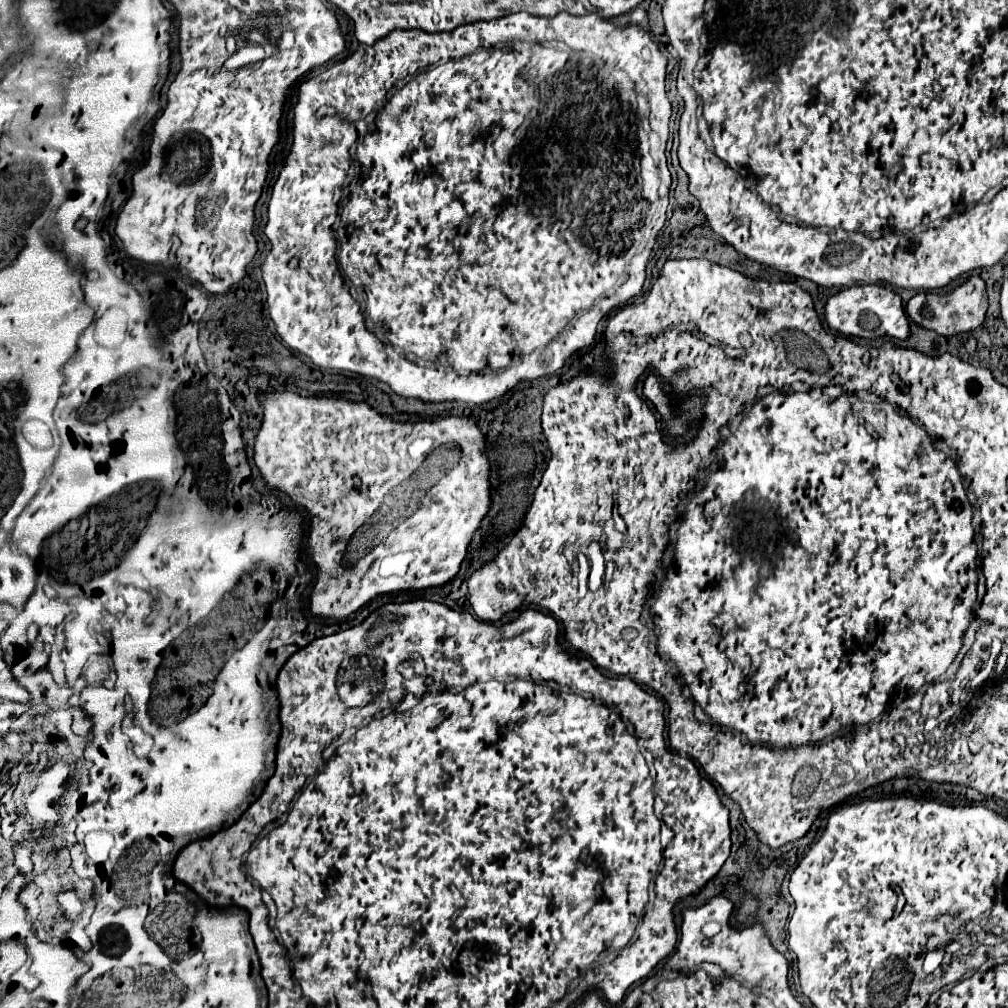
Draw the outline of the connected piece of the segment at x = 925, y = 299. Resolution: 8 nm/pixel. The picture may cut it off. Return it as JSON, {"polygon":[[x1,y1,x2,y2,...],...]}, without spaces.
{"polygon":[[970,276,964,284,946,292,920,292,912,296,906,304,906,312,916,324,934,330,942,336,954,336,978,328,984,322,986,310,988,310,988,296,984,280,980,276]]}

